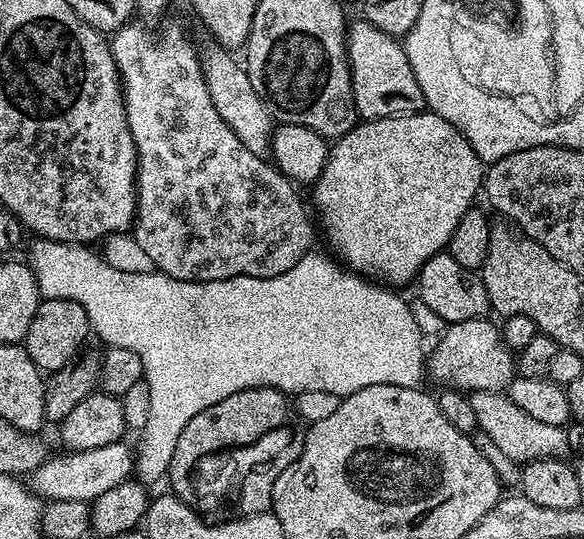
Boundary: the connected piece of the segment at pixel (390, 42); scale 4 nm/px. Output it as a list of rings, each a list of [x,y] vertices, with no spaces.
[[[357,17],[347,27],[347,50],[353,100],[362,120],[417,113],[425,107],[423,89],[419,89],[419,81],[415,81],[415,69],[411,69],[411,61],[407,61],[400,38],[375,29],[364,17]]]

